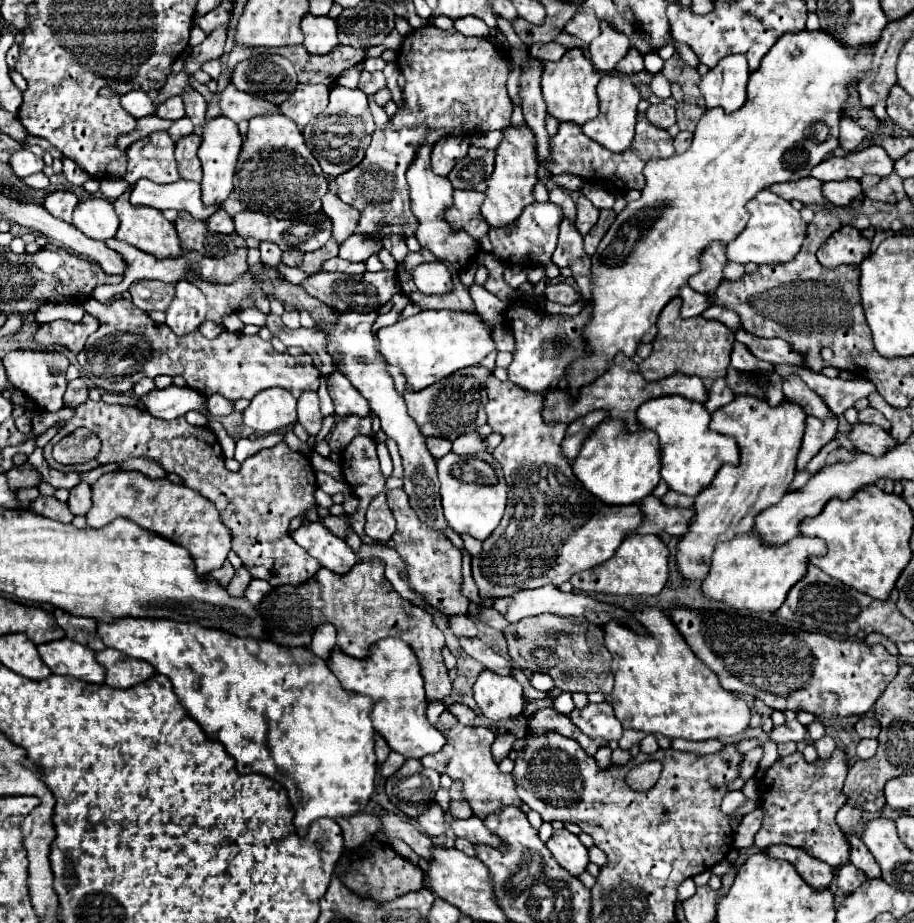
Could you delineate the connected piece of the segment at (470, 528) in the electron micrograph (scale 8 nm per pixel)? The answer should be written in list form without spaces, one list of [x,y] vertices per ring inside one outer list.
[[[454,452],[446,454],[436,464],[438,464],[438,480],[442,484],[440,496],[442,496],[443,513],[450,528],[454,528],[454,532],[458,534],[470,534],[472,538],[486,540],[500,524],[504,516],[506,498],[508,498],[500,464],[488,454],[488,460],[486,460],[488,470],[480,468],[478,472],[476,466],[470,464],[470,460],[464,460]]]

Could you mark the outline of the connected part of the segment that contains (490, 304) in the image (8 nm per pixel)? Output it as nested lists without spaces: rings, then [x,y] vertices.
[[[472,284],[470,294],[472,294],[472,300],[476,304],[476,314],[482,318],[482,322],[486,322],[492,330],[504,322],[506,304],[502,300],[498,300],[494,294],[490,294],[480,284]]]

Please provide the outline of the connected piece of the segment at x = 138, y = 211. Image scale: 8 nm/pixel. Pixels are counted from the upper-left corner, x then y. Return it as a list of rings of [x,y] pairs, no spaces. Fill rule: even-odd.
[[[124,192],[114,200],[114,208],[120,218],[120,228],[114,238],[120,242],[128,242],[134,248],[156,258],[178,256],[182,248],[174,224],[154,208],[134,208],[128,198],[130,194]]]

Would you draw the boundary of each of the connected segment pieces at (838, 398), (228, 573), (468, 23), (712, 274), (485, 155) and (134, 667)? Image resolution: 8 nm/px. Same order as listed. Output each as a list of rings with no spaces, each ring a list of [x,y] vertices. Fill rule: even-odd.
[[[778,364],[774,366],[776,374],[786,380],[790,376],[798,376],[802,378],[818,396],[822,396],[822,400],[826,402],[826,406],[838,416],[844,410],[852,408],[856,400],[860,398],[868,398],[872,392],[876,392],[874,384],[870,380],[862,380],[862,378],[854,378],[854,380],[840,380],[840,378],[826,378],[822,374],[810,372],[808,368],[802,366],[792,366],[792,364]]]
[[[226,560],[224,562],[224,566],[222,568],[218,568],[218,570],[214,570],[212,574],[210,574],[210,578],[214,578],[214,580],[218,580],[220,584],[228,584],[230,580],[232,580],[232,576],[234,576],[234,568],[232,568],[232,564]]]
[[[474,16],[458,18],[454,22],[454,28],[458,32],[462,32],[464,36],[480,36],[480,38],[486,38],[490,34],[490,28],[486,24],[482,24],[482,20],[474,20]]]
[[[712,244],[710,248],[706,248],[706,252],[702,254],[702,268],[698,274],[694,274],[688,280],[688,286],[696,292],[708,294],[714,292],[718,288],[718,284],[724,280],[722,270],[728,264],[726,258],[726,244]]]
[[[472,146],[466,158],[462,158],[448,174],[452,186],[458,190],[472,188],[484,192],[488,188],[488,178],[494,170],[494,158],[496,158],[496,150]]]
[[[114,648],[96,652],[96,658],[106,670],[106,684],[110,688],[130,688],[154,674],[154,668],[148,662],[134,660]]]

